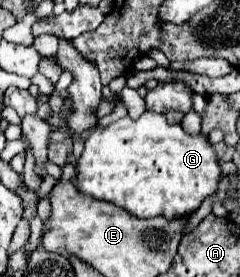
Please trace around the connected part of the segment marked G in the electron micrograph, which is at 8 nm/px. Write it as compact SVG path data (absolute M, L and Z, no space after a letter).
M146 111L136 121L130 117L122 117L108 127L94 129L88 135L84 143L84 153L76 161L74 185L84 195L110 201L138 219L150 219L156 215L172 219L176 215L188 215L196 211L200 203L218 189L220 177L222 173L216 153L202 135L188 135L180 125L170 125L164 115Z

